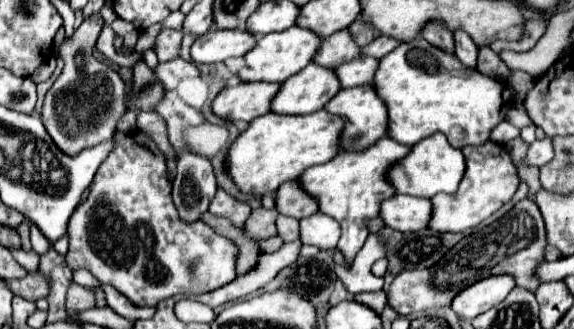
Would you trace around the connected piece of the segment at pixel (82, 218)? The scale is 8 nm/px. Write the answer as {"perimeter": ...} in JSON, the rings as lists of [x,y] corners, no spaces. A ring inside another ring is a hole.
{"perimeter":[[[142,132],[118,134],[114,152],[100,164],[88,200],[74,212],[68,224],[70,250],[68,266],[88,268],[100,282],[112,284],[136,306],[154,306],[176,294],[206,294],[230,284],[236,276],[236,250],[224,236],[218,236],[208,224],[184,222],[178,218],[172,202],[172,184],[166,176],[166,160],[158,146]]]}

